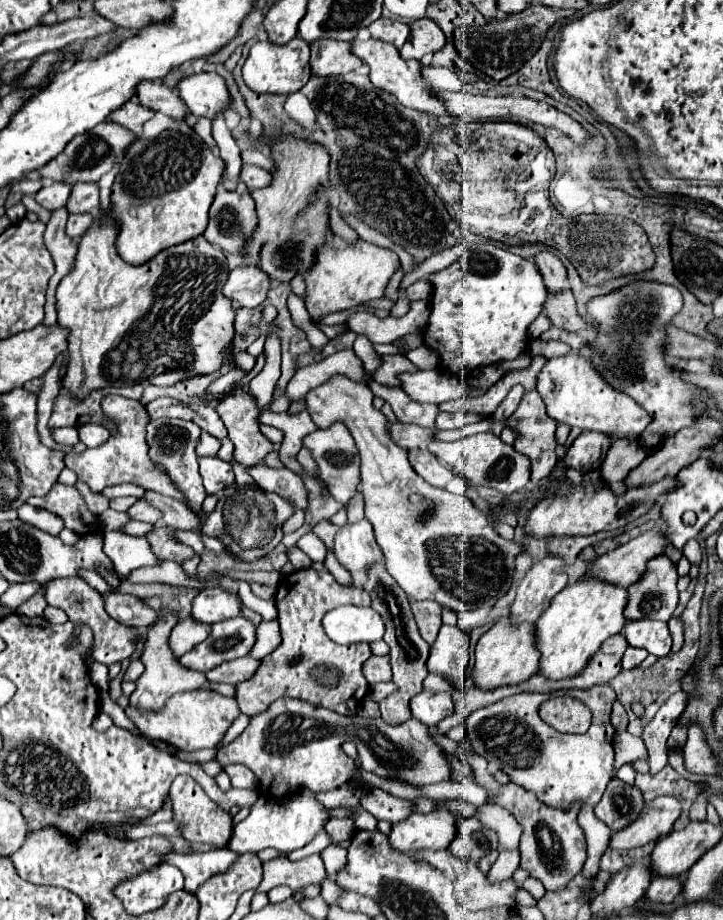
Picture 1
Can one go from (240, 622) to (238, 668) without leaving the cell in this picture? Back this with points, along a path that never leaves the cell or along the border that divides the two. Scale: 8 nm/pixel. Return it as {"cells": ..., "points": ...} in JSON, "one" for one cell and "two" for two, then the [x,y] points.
{"cells":"two","points":[[205,674],[225,661],[246,657],[249,654]]}

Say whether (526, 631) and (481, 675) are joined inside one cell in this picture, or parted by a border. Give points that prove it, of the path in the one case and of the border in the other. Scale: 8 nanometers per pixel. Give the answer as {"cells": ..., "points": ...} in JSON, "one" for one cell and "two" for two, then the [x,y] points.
{"cells":"one","points":[[512,644],[492,675]]}

